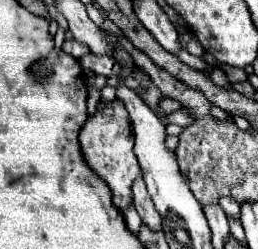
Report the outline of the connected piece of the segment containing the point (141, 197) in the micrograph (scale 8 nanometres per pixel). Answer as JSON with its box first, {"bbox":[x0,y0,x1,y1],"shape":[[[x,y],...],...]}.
{"bbox":[132,179,162,231],"shape":[[[138,179],[138,183],[132,185],[132,191],[134,191],[134,207],[138,211],[138,215],[142,217],[142,223],[148,225],[152,231],[162,231],[162,221],[160,221],[160,215],[146,191],[146,185],[142,179]]]}

